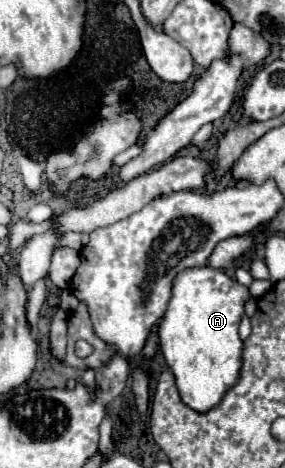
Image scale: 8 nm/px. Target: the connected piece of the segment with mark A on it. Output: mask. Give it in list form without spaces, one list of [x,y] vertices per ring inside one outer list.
[[[198,266],[198,268],[184,268],[172,280],[172,296],[168,300],[168,308],[158,324],[158,338],[160,350],[166,358],[170,370],[174,370],[176,386],[186,406],[196,412],[206,412],[214,408],[226,390],[236,384],[238,372],[242,366],[242,340],[238,336],[240,318],[244,314],[244,302],[250,298],[246,286],[238,284],[236,280],[228,278],[222,270],[212,266]]]

